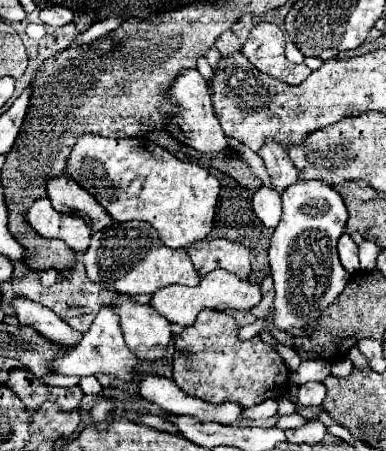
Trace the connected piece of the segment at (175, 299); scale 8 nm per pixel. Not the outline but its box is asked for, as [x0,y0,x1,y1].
[150,269,260,327]

